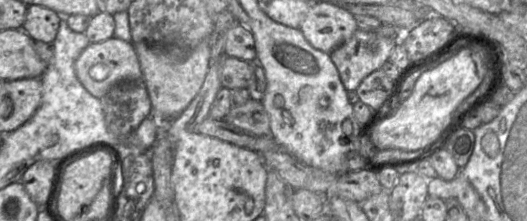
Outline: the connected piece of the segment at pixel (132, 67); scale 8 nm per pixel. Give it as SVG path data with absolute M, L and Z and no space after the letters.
M112 37L98 43L90 43L74 64L76 77L95 98L102 98L119 82L143 81L140 62L132 42Z

